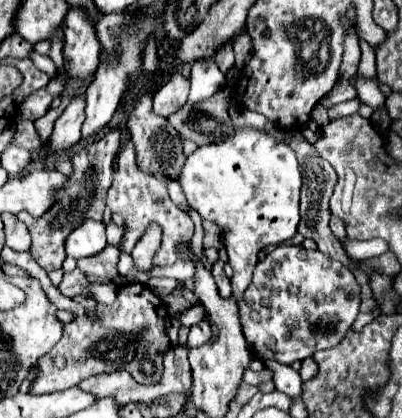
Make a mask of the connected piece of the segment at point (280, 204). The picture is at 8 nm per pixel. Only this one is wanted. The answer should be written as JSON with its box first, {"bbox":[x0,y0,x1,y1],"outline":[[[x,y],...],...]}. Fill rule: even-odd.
{"bbox":[178,127,302,299],"outline":[[[244,127],[236,131],[234,137],[198,147],[188,155],[178,181],[190,207],[196,209],[202,219],[210,219],[222,227],[228,263],[234,269],[232,293],[236,299],[242,297],[250,285],[260,249],[280,245],[296,235],[302,175],[294,151],[272,135]],[[238,163],[242,171],[238,171]]]}

